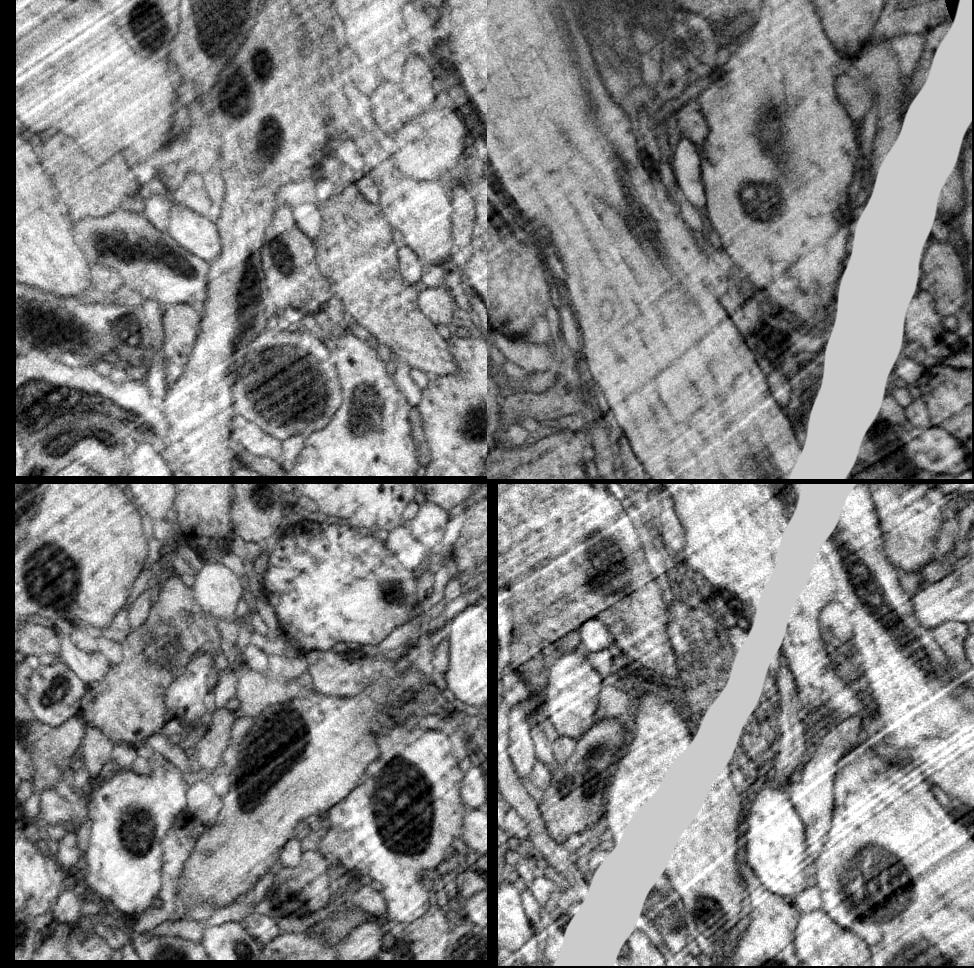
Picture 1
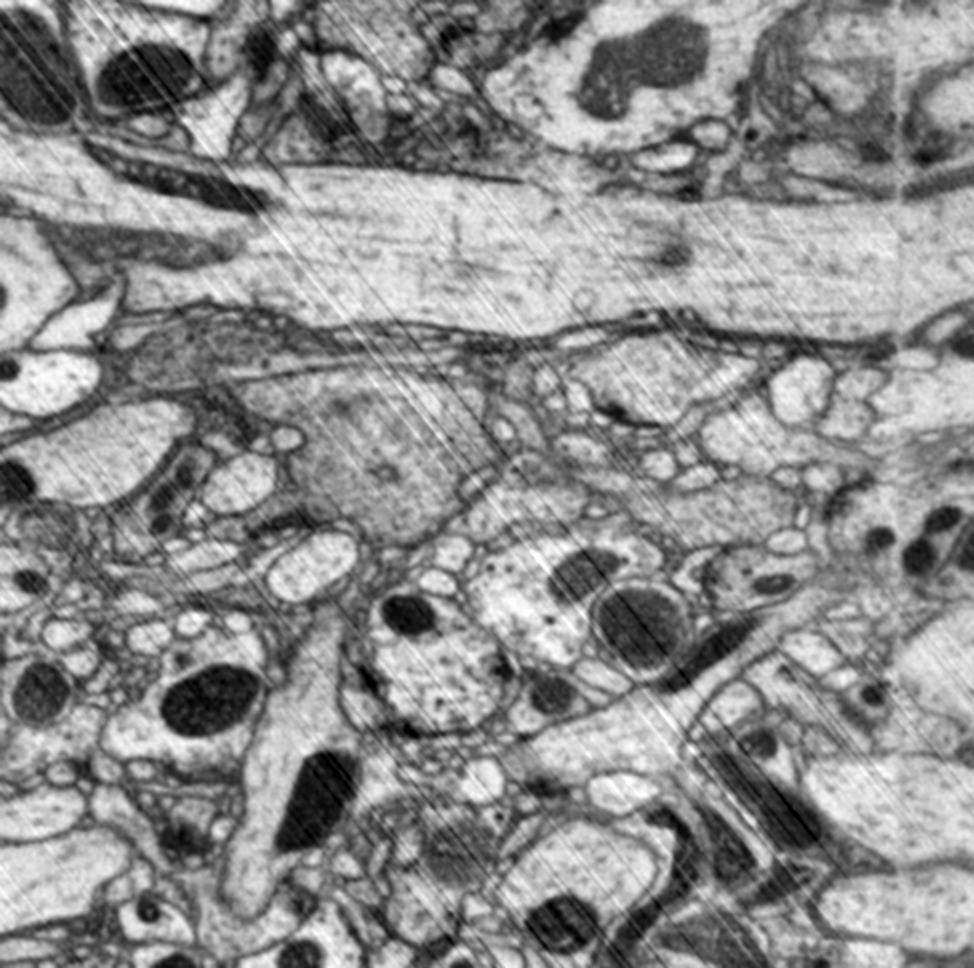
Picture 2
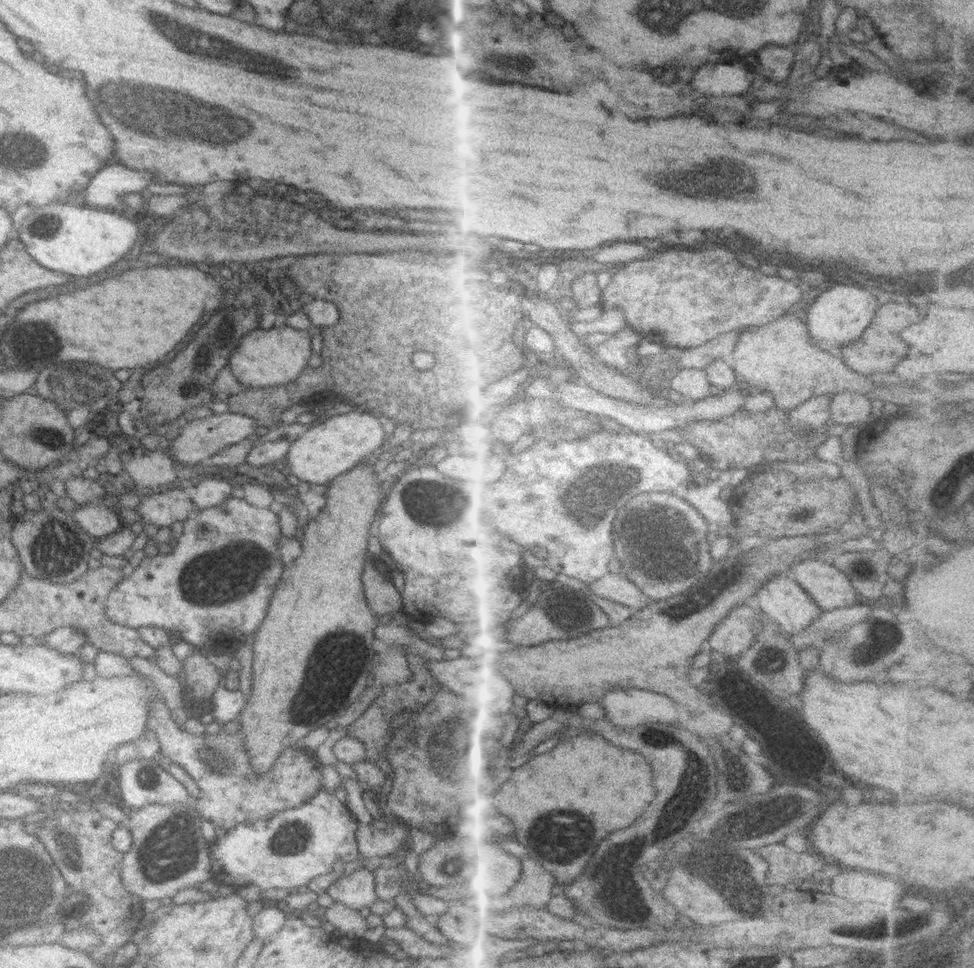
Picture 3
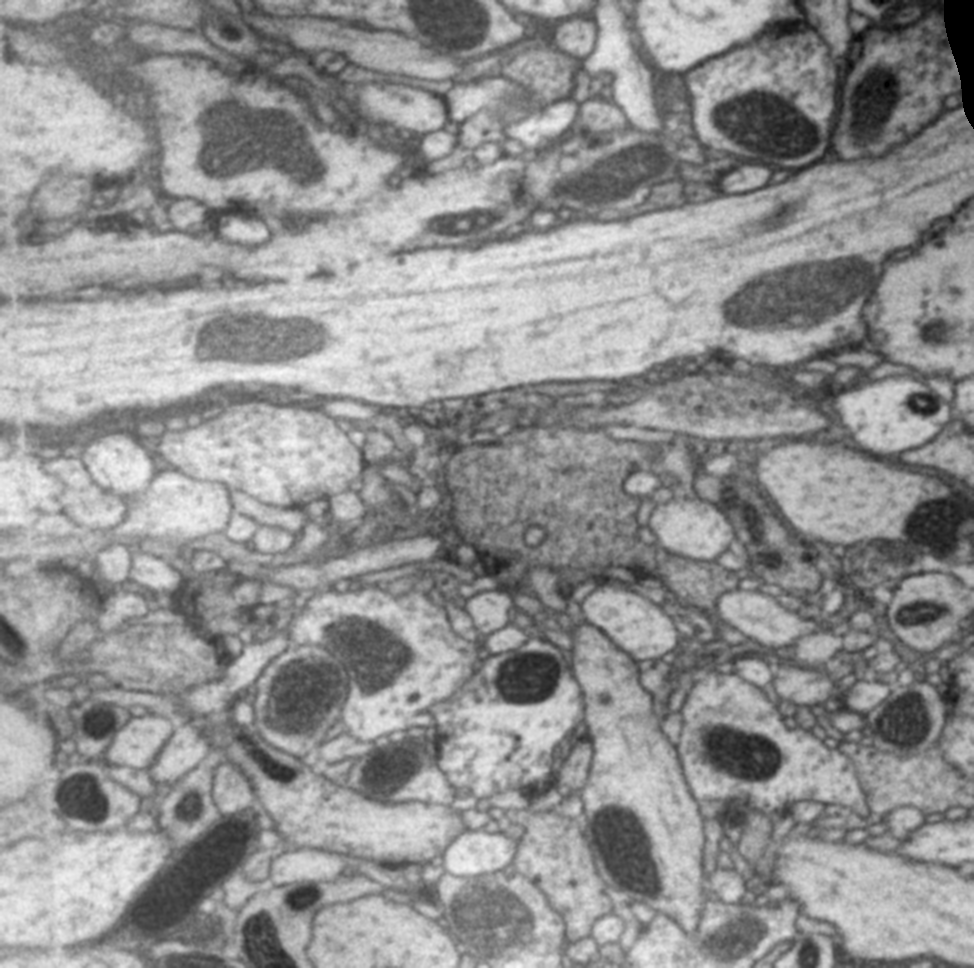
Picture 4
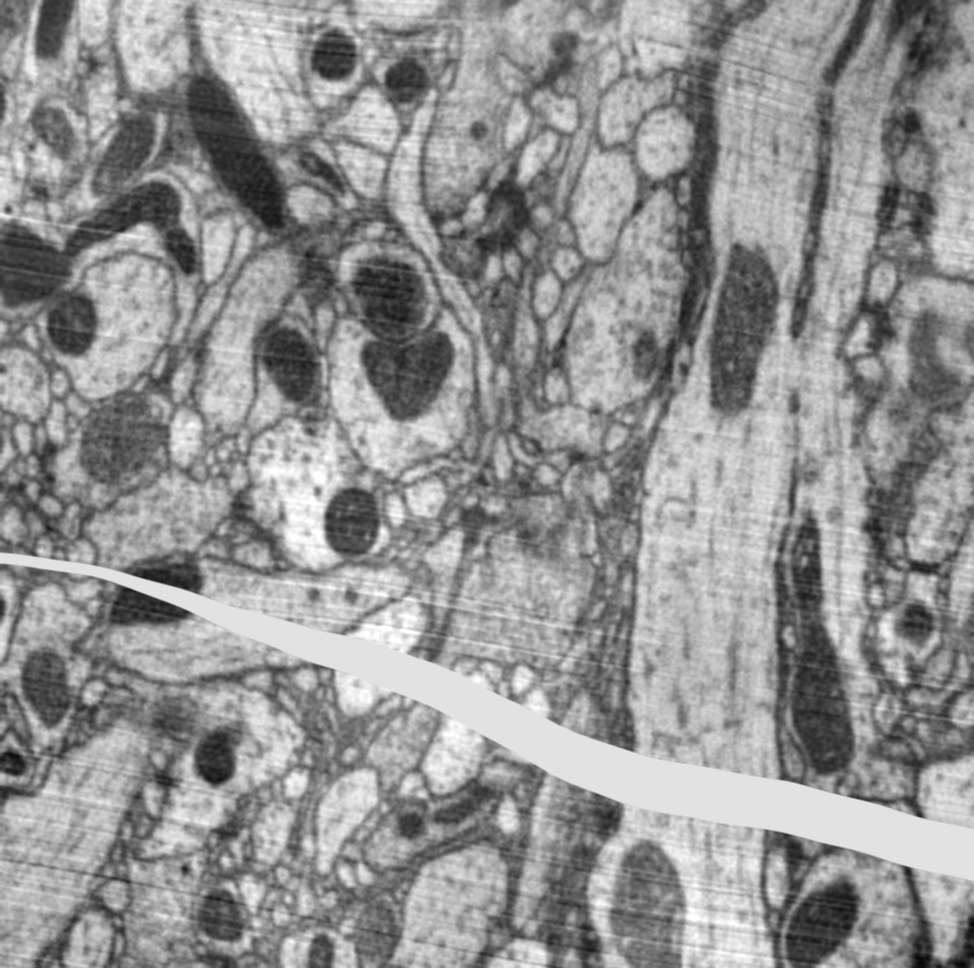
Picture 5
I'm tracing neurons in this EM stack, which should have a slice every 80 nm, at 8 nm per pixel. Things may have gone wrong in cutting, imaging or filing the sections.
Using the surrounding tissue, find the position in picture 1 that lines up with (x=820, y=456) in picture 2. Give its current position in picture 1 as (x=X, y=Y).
(x=371, y=151)

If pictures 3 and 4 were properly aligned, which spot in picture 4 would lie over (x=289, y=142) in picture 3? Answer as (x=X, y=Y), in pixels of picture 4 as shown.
(x=674, y=318)

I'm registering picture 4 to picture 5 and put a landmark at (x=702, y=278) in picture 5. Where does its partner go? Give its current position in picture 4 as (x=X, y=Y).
(x=224, y=388)

